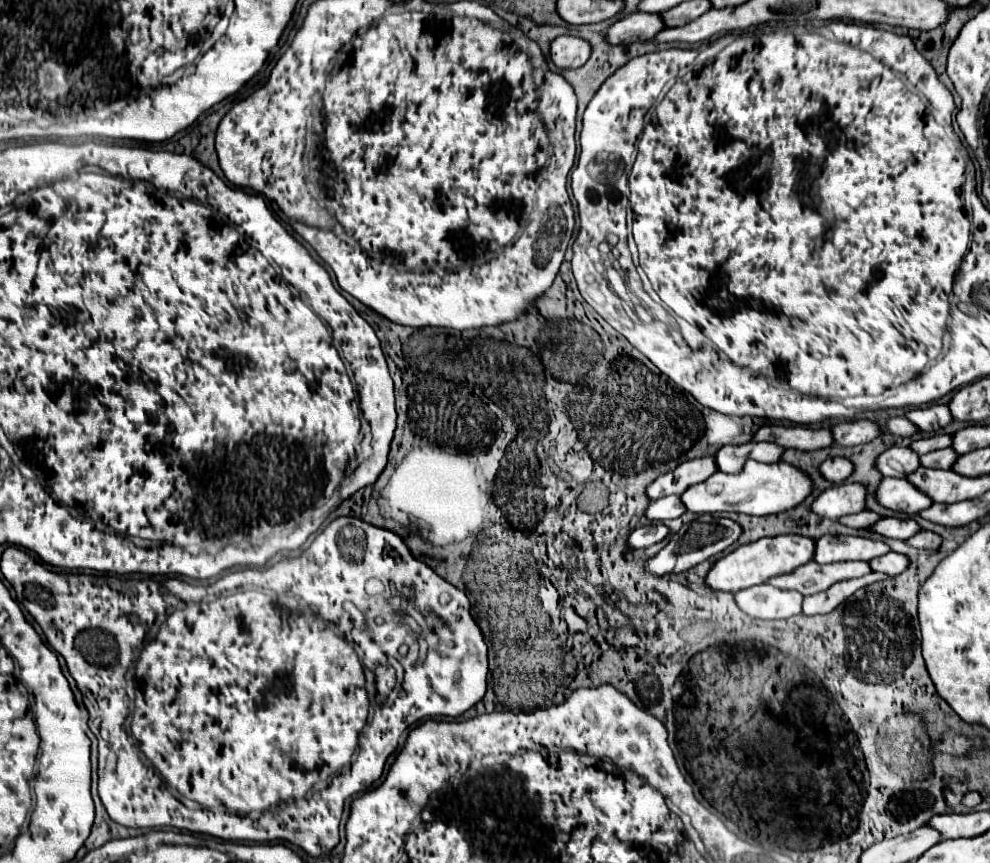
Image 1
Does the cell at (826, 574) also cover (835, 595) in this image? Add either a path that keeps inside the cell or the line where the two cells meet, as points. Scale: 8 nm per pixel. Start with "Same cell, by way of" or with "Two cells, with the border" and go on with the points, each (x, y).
Two cells, with the border (805, 596), (827, 591), (838, 581), (860, 578), (873, 572)

